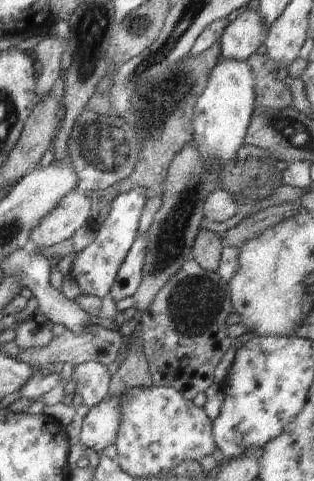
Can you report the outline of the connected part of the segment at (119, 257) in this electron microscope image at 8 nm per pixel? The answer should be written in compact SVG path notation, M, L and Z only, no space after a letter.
M137 188L127 193L119 194L112 201L110 212L106 220L96 230L96 236L91 245L83 251L77 252L67 260L67 272L72 274L77 281L80 293L83 295L97 295L105 297L110 293L111 286L116 280L117 272L125 261L133 242L137 239L139 219L147 201L144 189Z

